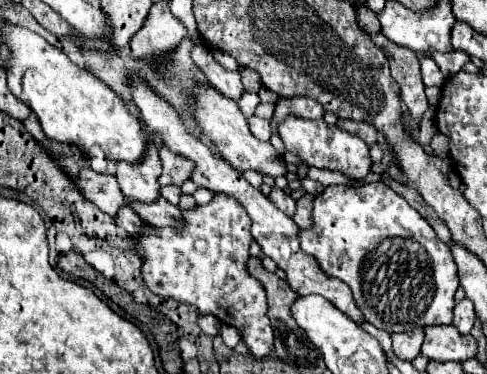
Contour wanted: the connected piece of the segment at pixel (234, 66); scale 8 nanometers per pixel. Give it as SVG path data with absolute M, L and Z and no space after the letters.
M215 50L213 52L215 60L222 65L225 69L230 71L235 71L240 69L240 65L230 56L229 54L226 54L225 52L220 52L221 50Z

